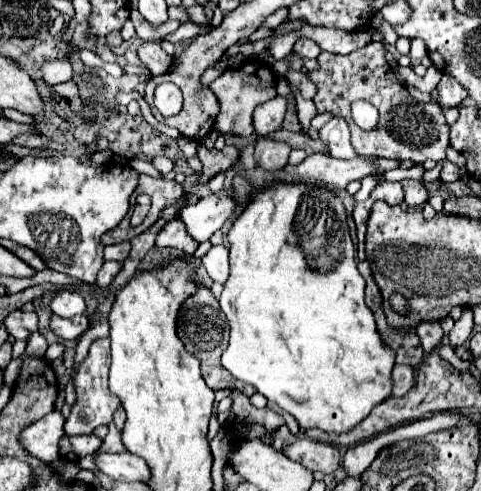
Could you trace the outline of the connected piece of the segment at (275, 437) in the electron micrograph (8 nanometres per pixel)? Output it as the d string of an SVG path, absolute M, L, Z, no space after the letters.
M281 425L281 427L271 435L271 445L273 445L275 449L279 449L279 451L281 451L281 447L283 447L285 443L293 443L295 439L297 439L297 437L289 433L287 425Z

